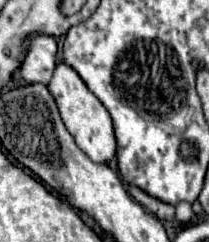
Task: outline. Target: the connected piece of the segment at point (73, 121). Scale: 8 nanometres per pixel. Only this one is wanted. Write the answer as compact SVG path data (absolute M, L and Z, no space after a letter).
M64 62L58 64L54 70L54 76L50 80L50 92L56 98L60 116L68 128L68 132L74 136L76 144L94 160L94 162L110 162L116 154L116 138L114 138L114 128L112 128L112 118L108 110L102 106L102 102L82 84L80 76L72 70L66 68Z

